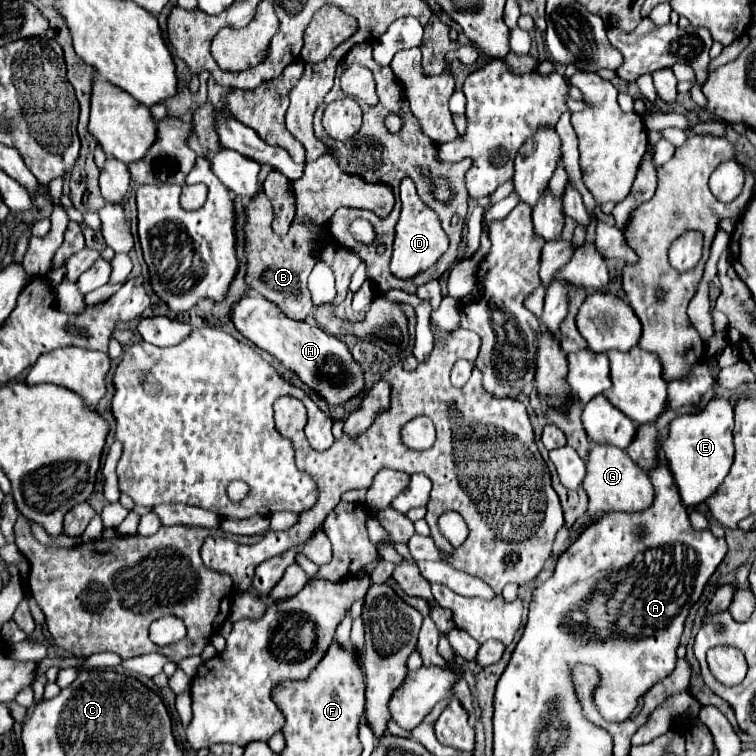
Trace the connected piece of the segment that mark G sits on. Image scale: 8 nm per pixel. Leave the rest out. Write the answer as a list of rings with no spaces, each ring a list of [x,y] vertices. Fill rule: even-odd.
[[[595,445],[589,451],[587,475],[583,485],[589,495],[587,515],[599,515],[599,513],[611,513],[611,511],[623,511],[623,513],[645,511],[649,509],[649,505],[653,505],[653,497],[655,497],[649,473],[633,465],[633,459],[627,455],[625,449],[613,449],[613,445],[609,447]]]

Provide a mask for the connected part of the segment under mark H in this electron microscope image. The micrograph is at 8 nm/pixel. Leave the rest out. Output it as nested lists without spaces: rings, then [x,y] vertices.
[[[249,295],[233,307],[235,327],[253,341],[259,349],[267,351],[281,365],[293,371],[309,389],[317,391],[329,405],[341,405],[365,389],[365,375],[361,365],[353,359],[345,341],[325,333],[321,327],[289,319],[277,305],[259,295]]]

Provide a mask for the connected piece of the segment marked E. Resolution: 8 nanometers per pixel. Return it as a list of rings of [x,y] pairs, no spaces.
[[[713,397],[701,413],[675,417],[661,449],[683,505],[693,507],[705,501],[727,477],[733,461],[733,405],[725,397]]]

